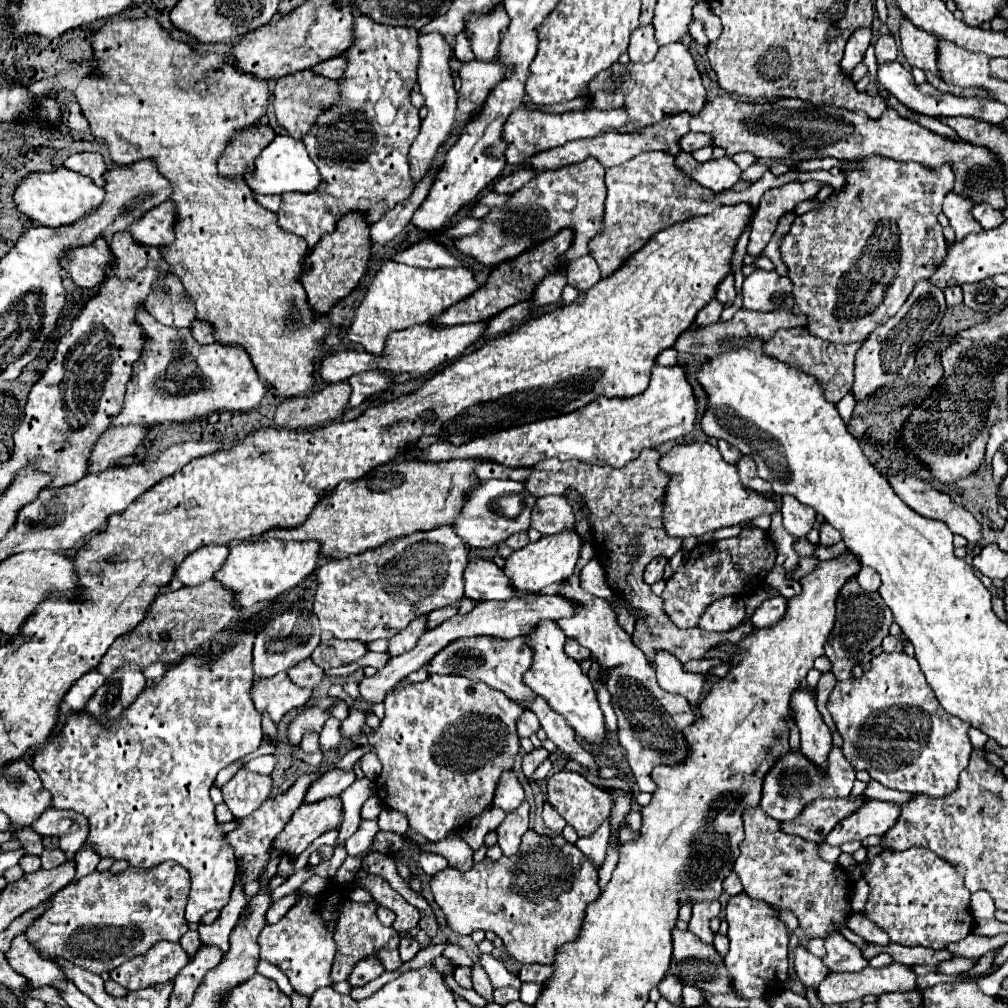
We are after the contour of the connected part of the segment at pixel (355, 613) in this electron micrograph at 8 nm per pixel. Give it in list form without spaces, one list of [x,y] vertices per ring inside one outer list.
[[[451,526],[435,528],[429,532],[415,532],[415,536],[405,536],[387,544],[385,548],[375,548],[357,556],[343,560],[325,562],[319,570],[319,588],[315,594],[315,614],[323,630],[329,630],[335,638],[353,638],[361,642],[373,642],[379,638],[393,638],[399,630],[407,628],[415,618],[449,606],[463,596],[463,570],[467,566],[467,546],[453,532]]]

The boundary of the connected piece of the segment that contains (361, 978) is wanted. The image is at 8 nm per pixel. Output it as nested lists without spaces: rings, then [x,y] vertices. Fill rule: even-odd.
[[[365,958],[365,960],[357,962],[357,966],[353,968],[353,972],[349,976],[349,984],[351,986],[365,986],[371,980],[379,978],[383,972],[385,972],[385,968],[377,958]]]

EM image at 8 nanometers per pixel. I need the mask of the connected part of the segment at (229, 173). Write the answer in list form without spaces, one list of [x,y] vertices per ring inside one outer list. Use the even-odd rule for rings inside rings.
[[[269,124],[253,126],[241,132],[241,136],[235,136],[233,144],[225,150],[225,156],[221,156],[219,174],[229,180],[237,180],[237,176],[245,180],[245,176],[255,170],[255,158],[273,140],[273,136],[275,132]]]

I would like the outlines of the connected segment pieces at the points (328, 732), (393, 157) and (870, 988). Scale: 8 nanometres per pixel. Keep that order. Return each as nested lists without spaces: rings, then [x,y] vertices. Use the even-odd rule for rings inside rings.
[[[329,718],[329,720],[325,722],[325,726],[323,726],[323,730],[321,730],[321,738],[319,738],[319,742],[321,742],[321,750],[323,750],[323,752],[327,752],[329,748],[335,748],[335,746],[341,744],[339,720]]]
[[[357,14],[357,40],[353,42],[353,48],[345,52],[349,66],[345,74],[339,78],[343,98],[333,108],[329,108],[329,112],[321,114],[321,118],[317,118],[317,124],[303,138],[303,144],[307,146],[311,160],[317,164],[323,176],[321,188],[309,194],[289,192],[281,196],[283,204],[281,212],[277,212],[281,228],[305,238],[309,248],[313,248],[323,234],[331,234],[335,230],[337,220],[343,214],[359,210],[367,216],[367,222],[373,224],[385,212],[389,212],[397,202],[411,196],[413,182],[409,176],[407,154],[421,126],[419,110],[409,100],[409,92],[417,82],[417,66],[419,66],[417,38],[419,32],[413,28],[385,26],[365,14]]]
[[[891,962],[889,966],[883,968],[863,968],[861,972],[855,974],[829,974],[823,982],[821,988],[817,990],[817,996],[823,1004],[841,1004],[847,1000],[857,1000],[863,998],[865,994],[885,994],[885,992],[909,992],[909,990],[917,990],[917,974],[913,970],[913,966],[905,966],[901,962]]]

